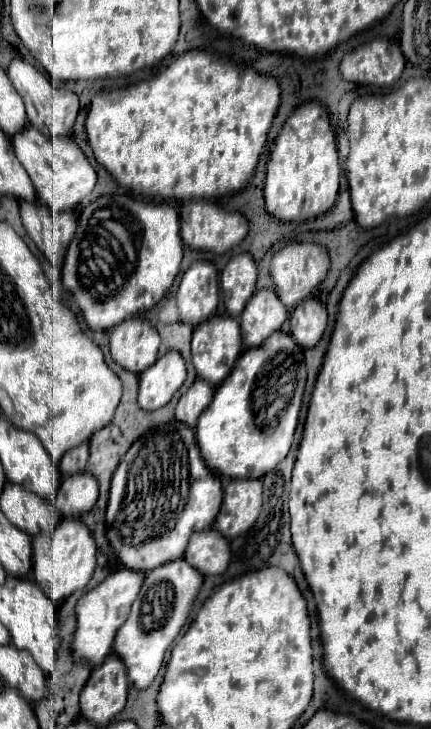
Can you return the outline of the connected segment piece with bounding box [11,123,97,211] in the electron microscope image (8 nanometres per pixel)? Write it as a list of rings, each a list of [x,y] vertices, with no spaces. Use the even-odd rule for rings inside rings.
[[[27,123],[25,129],[11,139],[17,159],[21,161],[35,185],[39,201],[45,203],[51,211],[75,209],[93,191],[97,173],[87,161],[85,153],[77,147],[77,141],[73,137],[45,137],[39,129],[29,129]]]

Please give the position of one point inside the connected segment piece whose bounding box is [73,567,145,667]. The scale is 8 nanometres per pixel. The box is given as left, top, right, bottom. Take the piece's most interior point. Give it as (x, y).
(102, 611)

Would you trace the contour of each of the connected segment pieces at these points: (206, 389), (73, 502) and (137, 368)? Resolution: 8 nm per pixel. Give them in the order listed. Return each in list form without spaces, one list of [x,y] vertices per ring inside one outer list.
[[[195,379],[195,383],[177,401],[175,419],[189,425],[189,427],[195,427],[197,417],[209,407],[209,401],[213,399],[213,393],[215,393],[213,385],[209,385],[207,381]]]
[[[75,473],[63,479],[59,493],[57,493],[57,509],[61,515],[75,515],[81,517],[87,513],[99,495],[97,479],[91,473]]]
[[[129,319],[111,331],[113,359],[133,373],[141,373],[157,361],[159,333],[145,319]]]

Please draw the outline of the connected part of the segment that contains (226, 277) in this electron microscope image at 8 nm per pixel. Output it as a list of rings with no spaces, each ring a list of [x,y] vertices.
[[[243,253],[227,263],[221,271],[221,291],[223,303],[231,317],[239,317],[249,297],[255,293],[257,267],[249,253]]]

